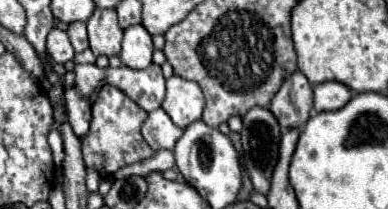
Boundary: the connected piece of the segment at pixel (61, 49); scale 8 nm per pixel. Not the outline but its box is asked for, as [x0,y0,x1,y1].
[47,29,73,63]

